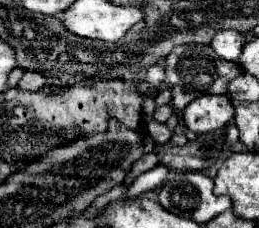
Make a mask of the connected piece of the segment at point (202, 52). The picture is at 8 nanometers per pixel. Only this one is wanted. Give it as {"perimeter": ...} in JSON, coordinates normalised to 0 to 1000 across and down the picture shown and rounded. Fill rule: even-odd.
{"perimeter":[[[680,202],[633,263],[641,281],[641,342],[633,342],[633,377],[625,386],[656,386],[664,395],[664,430],[656,430],[656,465],[672,474],[672,500],[695,509],[703,482],[764,421],[788,412],[873,412],[873,360],[888,360],[888,342],[911,342],[919,316],[934,316],[919,298],[919,281],[903,272],[857,272],[826,219],[811,219],[811,202]]]}

